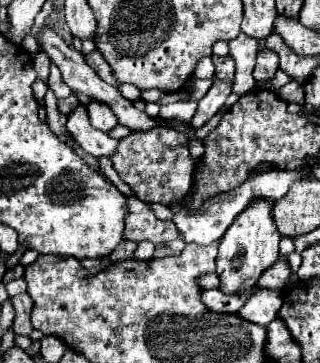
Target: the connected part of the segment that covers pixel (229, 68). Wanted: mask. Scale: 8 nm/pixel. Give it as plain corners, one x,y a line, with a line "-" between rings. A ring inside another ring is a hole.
212,57
214,65
216,65
216,79
226,81
226,79
234,79
234,59
228,57

